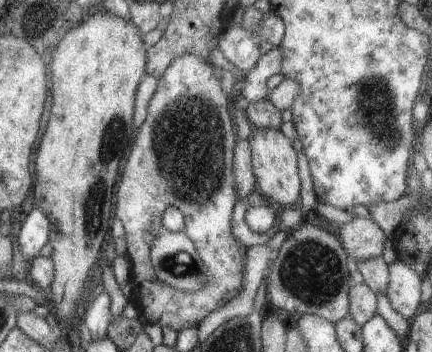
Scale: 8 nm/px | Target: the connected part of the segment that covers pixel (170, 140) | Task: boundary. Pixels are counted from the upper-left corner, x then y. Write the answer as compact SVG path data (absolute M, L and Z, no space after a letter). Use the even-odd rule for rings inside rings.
M185 53L184 55L177 57L167 67L167 70L165 73L163 73L161 79L158 80L157 91L155 91L155 94L153 97L151 97L151 101L149 101L146 119L138 129L135 141L132 143L131 151L129 151L128 156L129 159L127 159L127 163L123 165L121 183L119 183L119 188L116 192L117 204L115 205L115 215L121 219L124 225L124 238L127 242L127 253L130 255L131 261L130 276L133 285L133 291L129 299L135 305L135 307L137 307L139 316L143 316L147 323L157 323L160 328L169 326L177 332L187 330L189 327L198 327L199 323L201 323L201 321L203 321L203 319L205 319L209 313L213 313L213 311L217 311L219 307L223 307L225 303L229 303L229 301L231 301L233 297L237 297L237 295L241 293L241 289L243 289L243 271L245 271L245 261L247 261L248 249L240 241L236 241L231 232L232 214L236 202L238 201L237 183L235 183L235 177L233 177L233 163L236 153L236 144L239 138L236 134L237 132L235 132L235 125L233 125L233 121L231 121L231 115L229 115L231 107L231 103L229 102L230 95L227 95L225 91L223 91L223 87L221 87L221 78L219 79L219 77L215 75L215 68L216 67L211 65L211 63L207 63L205 59L201 59L201 57L195 57L195 55L191 53ZM171 205L173 207L177 207L177 209L183 213L186 225L186 234L194 242L194 247L199 253L200 260L207 267L210 281L208 282L208 285L201 287L199 291L183 292L182 290L177 290L173 287L169 287L169 285L165 285L163 281L159 281L159 279L155 277L155 271L153 271L153 267L151 267L151 259L149 259L151 245L153 245L155 237L159 235L159 231L161 231L163 227L162 215L168 207L171 207Z

